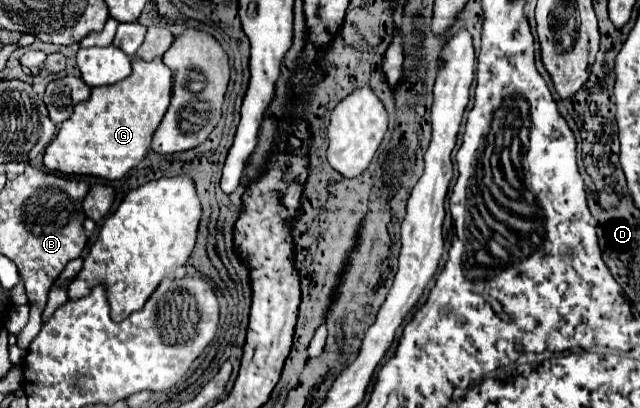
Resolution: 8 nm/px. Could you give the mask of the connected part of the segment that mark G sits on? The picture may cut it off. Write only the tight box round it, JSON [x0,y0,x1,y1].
[44,57,172,179]

